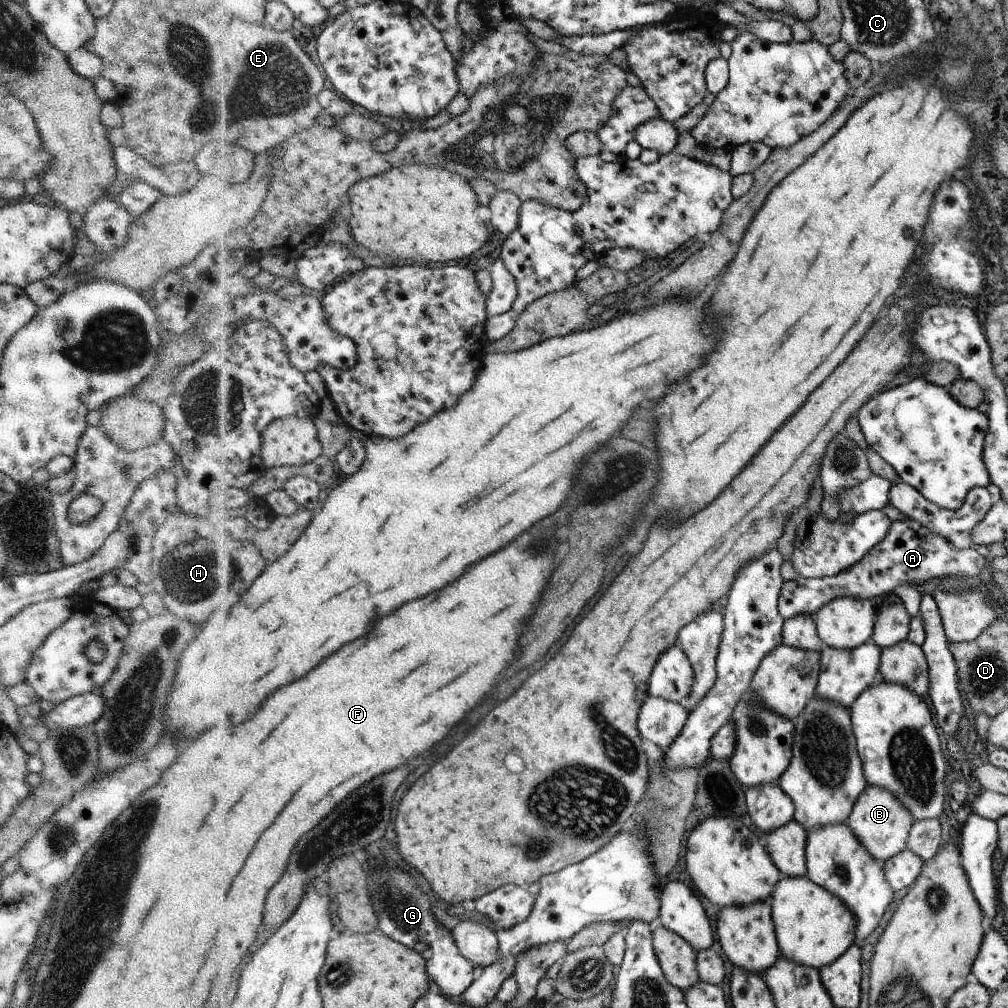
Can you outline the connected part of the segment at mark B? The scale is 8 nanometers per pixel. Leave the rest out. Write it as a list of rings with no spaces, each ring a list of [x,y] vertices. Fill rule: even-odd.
[[[867,786],[857,800],[856,806],[853,807],[847,823],[853,828],[853,832],[857,834],[862,844],[869,849],[869,852],[884,862],[906,848],[915,817],[906,808],[906,804],[902,804],[902,800],[898,800],[888,788]]]

